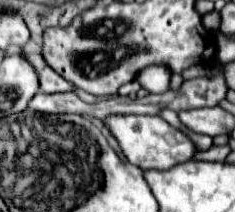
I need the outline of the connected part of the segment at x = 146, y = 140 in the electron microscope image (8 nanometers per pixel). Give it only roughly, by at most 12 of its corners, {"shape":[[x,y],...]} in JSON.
{"shape":[[108,115],[128,163],[170,169],[194,143],[162,117]]}

